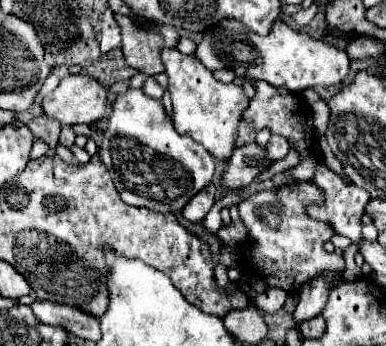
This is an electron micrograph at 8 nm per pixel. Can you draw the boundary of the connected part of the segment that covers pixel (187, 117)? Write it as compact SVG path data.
M163 48L161 62L165 66L165 74L169 76L167 92L171 94L171 102L173 102L171 120L175 130L179 130L179 134L183 136L191 136L195 142L205 146L205 150L211 156L217 156L219 160L227 160L233 150L241 112L249 104L241 86L217 82L213 74L199 62L199 58L181 54L177 48Z

